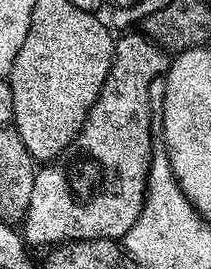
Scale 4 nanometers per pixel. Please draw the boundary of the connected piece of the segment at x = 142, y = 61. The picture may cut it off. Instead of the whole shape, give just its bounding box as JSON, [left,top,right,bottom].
[20,29,171,249]

